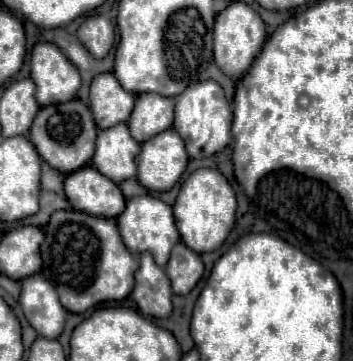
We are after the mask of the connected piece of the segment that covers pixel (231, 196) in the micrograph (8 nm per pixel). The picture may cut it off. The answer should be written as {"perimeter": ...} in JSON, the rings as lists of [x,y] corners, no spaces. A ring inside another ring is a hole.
{"perimeter":[[[199,168],[195,170],[181,186],[177,200],[173,204],[173,214],[181,240],[197,254],[213,252],[221,248],[235,224],[237,198],[227,182],[227,178],[217,168]]]}

